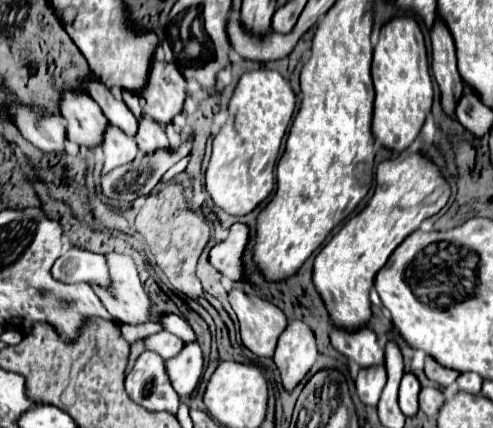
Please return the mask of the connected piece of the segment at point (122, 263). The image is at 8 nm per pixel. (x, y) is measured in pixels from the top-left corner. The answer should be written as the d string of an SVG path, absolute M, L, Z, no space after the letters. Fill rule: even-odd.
M105 253L107 259L107 267L109 267L109 277L111 277L111 285L109 287L99 287L97 283L89 283L91 289L95 289L99 301L103 301L105 309L117 317L121 323L131 323L131 325L141 325L151 321L151 311L153 311L153 301L147 295L147 291L143 289L143 283L139 279L139 271L137 271L137 263L133 261L131 255L123 255L123 253Z

